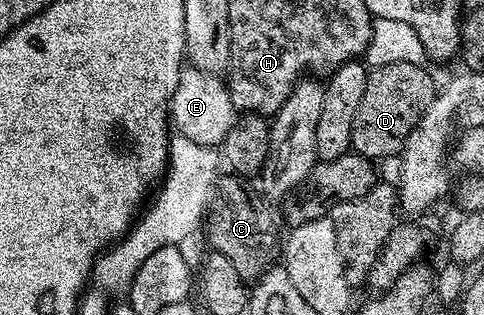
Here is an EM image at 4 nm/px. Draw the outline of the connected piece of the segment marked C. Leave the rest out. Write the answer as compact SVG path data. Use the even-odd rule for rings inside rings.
M229 179L233 180L216 185L211 207L203 220L203 232L205 230L209 235L208 247L228 258L235 265L235 270L239 270L239 278L253 282L274 263L273 251L279 248L277 224L263 205L253 201L252 194L241 185L244 183L240 179Z

